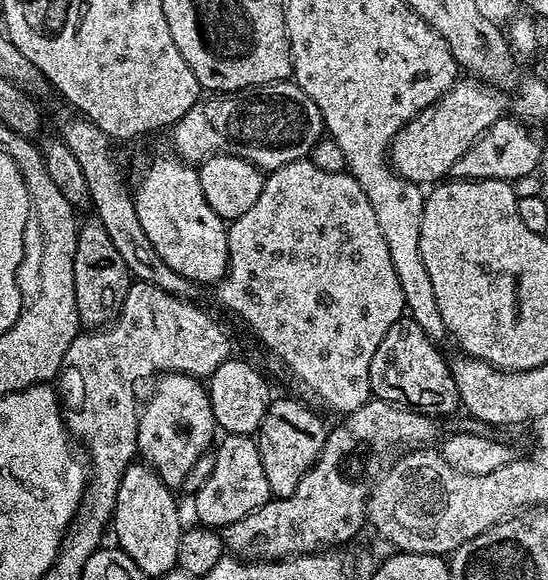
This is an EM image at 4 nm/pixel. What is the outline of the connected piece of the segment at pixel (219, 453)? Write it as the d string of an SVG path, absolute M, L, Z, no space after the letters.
M224 434L218 440L213 454L215 464L213 473L209 473L209 481L201 485L201 489L193 496L195 515L205 527L221 529L233 521L241 521L253 509L265 505L272 498L269 480L265 477L265 469L261 465L261 453L258 442L250 435Z

